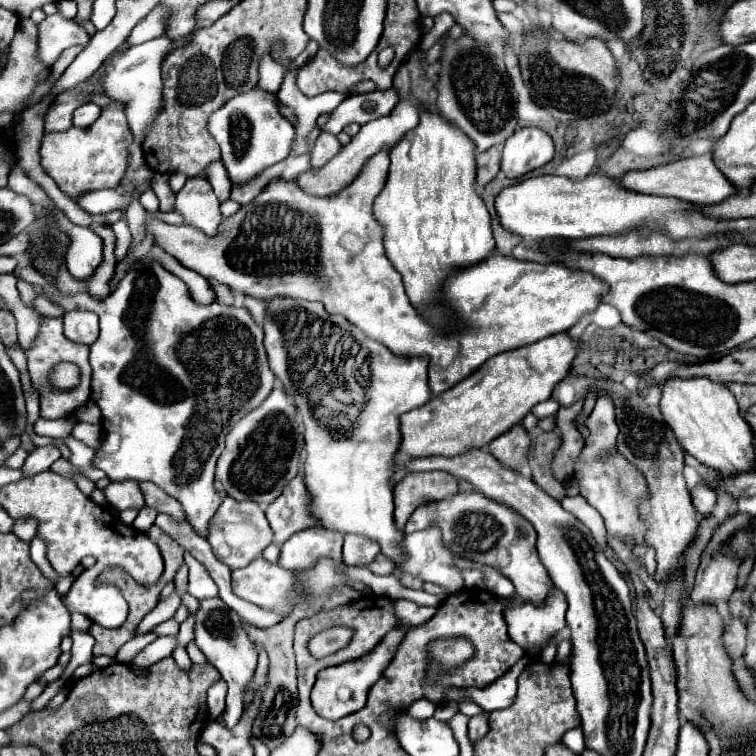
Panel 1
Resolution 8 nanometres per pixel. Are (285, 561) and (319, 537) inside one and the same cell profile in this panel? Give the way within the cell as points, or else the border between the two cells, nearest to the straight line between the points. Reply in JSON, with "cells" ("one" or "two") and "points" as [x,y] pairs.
{"cells":"one","points":[[301,549]]}

